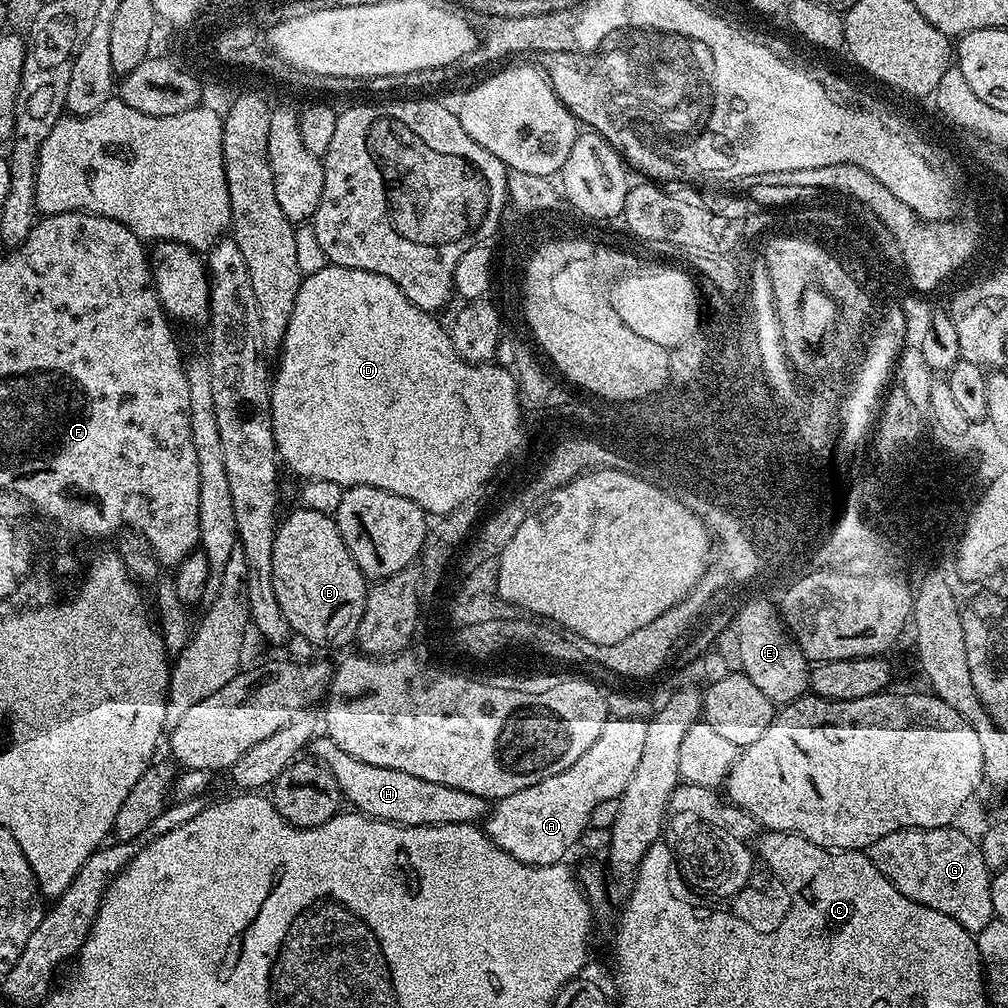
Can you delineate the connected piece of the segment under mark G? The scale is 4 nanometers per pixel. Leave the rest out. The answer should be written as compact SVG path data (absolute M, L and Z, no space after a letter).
M957 826L946 828L899 828L886 838L878 838L870 849L874 866L887 880L922 906L954 918L958 926L979 934L994 919L991 902L993 873L982 862L982 850Z

